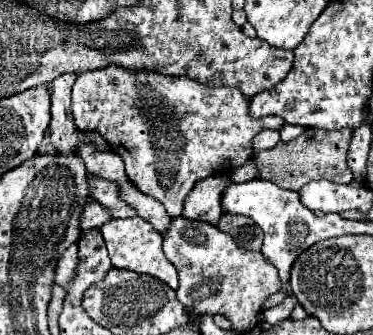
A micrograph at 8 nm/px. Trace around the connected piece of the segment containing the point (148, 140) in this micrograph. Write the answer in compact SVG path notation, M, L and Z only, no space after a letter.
M117 65L81 73L73 85L73 117L81 131L99 131L111 149L125 161L129 181L145 195L157 199L169 217L183 213L183 201L197 181L207 175L229 175L253 157L251 139L263 129L281 129L281 117L249 117L249 101L239 89L199 85L189 77L167 77L153 71L125 71Z

